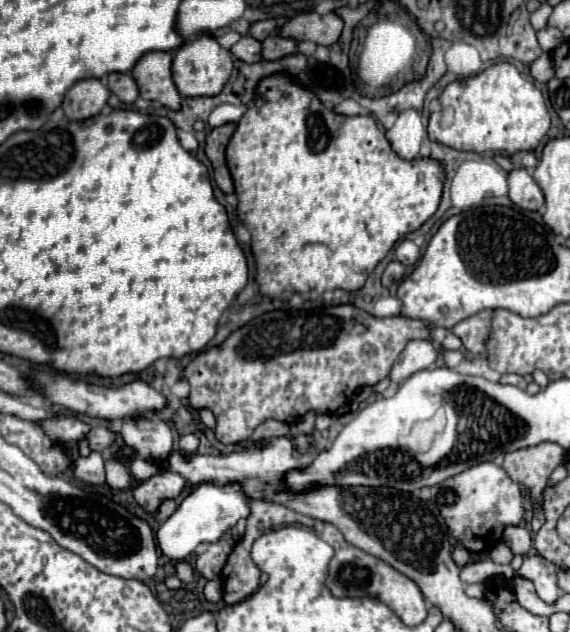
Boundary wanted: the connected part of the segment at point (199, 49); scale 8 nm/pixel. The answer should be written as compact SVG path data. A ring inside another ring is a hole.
M200 36L196 40L188 40L176 54L172 62L172 78L182 96L216 96L222 92L224 84L232 74L232 56L226 48L222 48L214 36Z

